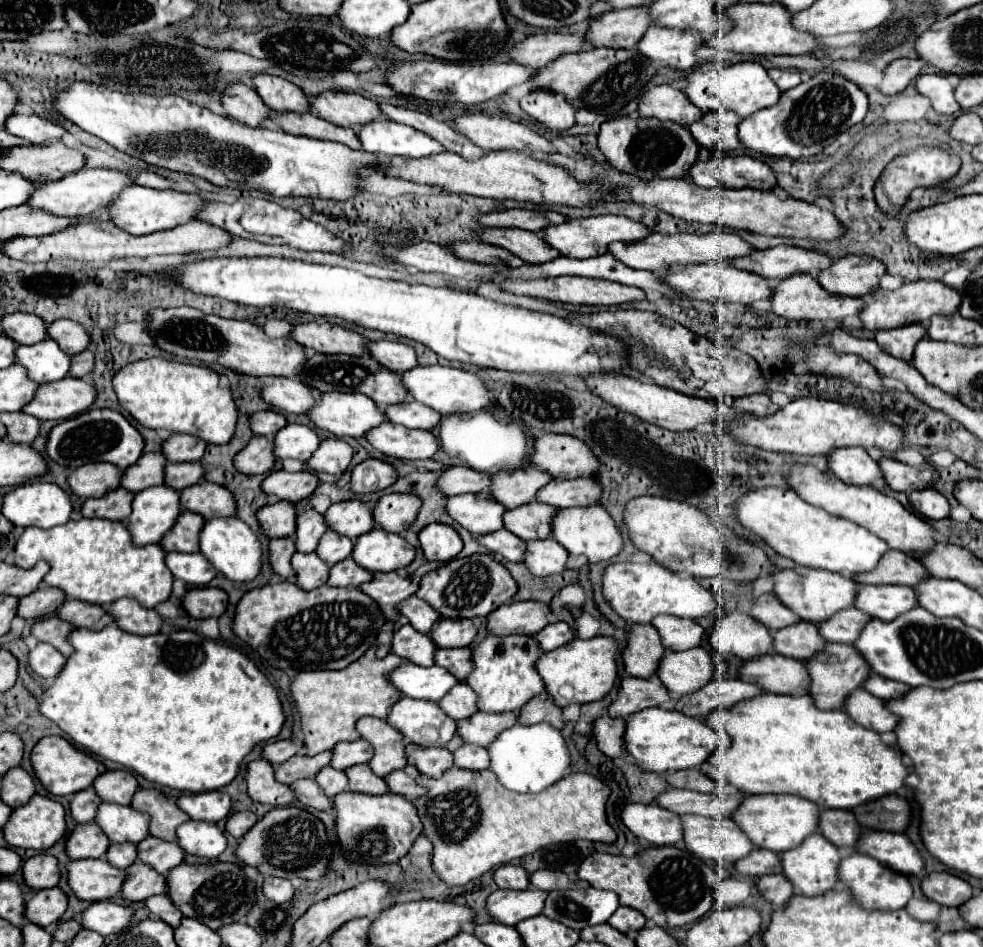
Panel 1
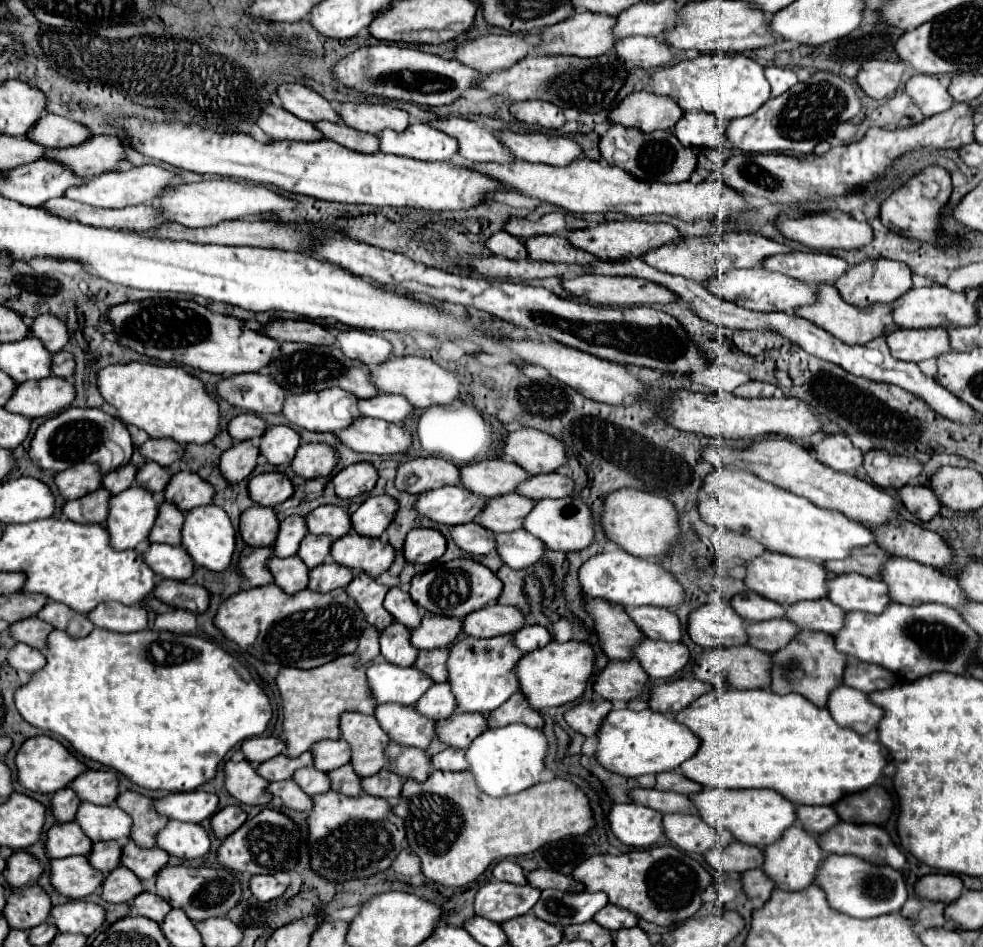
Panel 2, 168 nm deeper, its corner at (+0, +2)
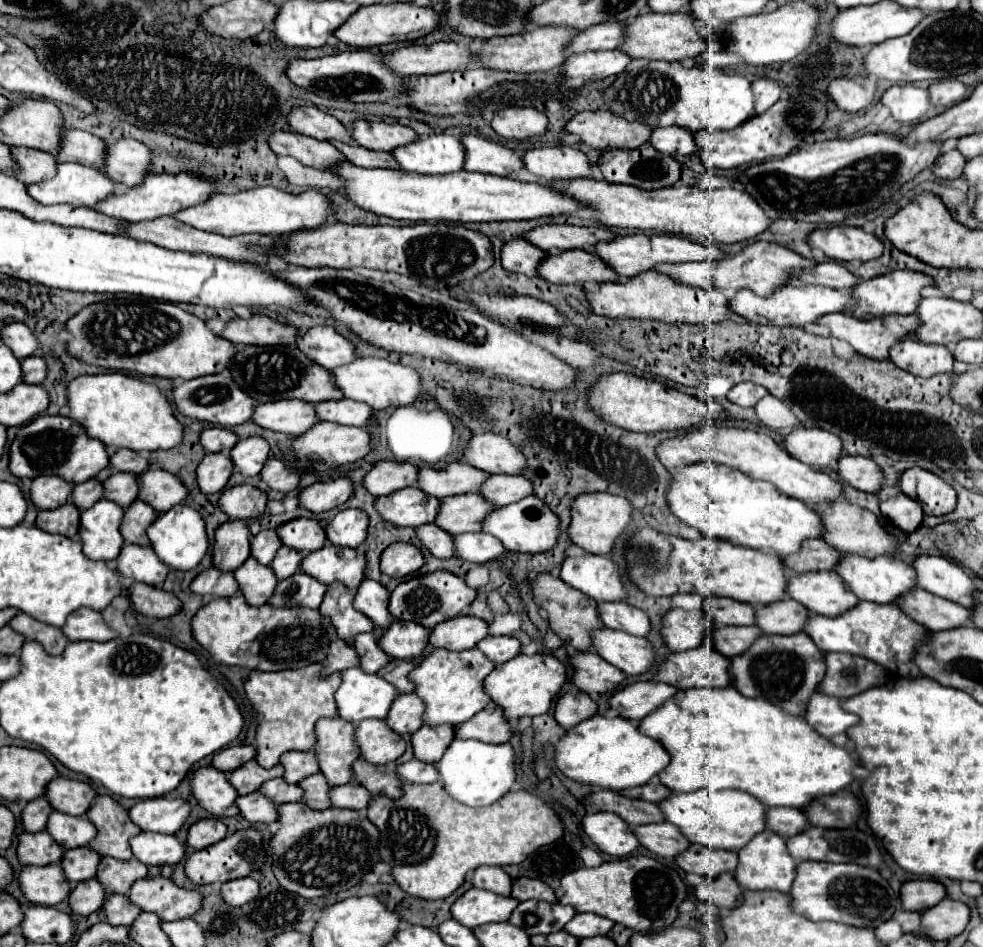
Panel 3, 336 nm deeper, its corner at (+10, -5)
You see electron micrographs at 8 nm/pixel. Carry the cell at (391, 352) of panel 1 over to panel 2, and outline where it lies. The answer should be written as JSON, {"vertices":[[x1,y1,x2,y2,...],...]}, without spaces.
{"vertices":[[340,329,334,343,346,357,358,359,368,367,380,365,392,357,392,345,376,333,362,329]]}

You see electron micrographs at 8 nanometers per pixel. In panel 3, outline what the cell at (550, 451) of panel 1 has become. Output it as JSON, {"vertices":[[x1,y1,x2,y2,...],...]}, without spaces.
{"vertices":[[474,434,466,446,464,462,488,474,522,474,526,456,506,436,500,434]]}

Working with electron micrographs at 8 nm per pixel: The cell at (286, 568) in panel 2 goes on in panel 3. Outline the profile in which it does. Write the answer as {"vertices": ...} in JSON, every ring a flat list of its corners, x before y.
{"vertices":[[248,558,238,570,234,570,234,574,250,606,266,604,278,586,274,570,270,566,262,566,260,562,256,562,256,558]]}

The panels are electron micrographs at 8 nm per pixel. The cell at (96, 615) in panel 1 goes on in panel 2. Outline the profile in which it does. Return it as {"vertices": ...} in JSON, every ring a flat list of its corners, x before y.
{"vertices":[[48,601,42,607,42,611,38,611,36,617,50,623,54,629,66,631,72,637,84,637,94,629,94,625,88,621,86,615,74,613,70,607,64,607,62,603,56,603,56,601]]}

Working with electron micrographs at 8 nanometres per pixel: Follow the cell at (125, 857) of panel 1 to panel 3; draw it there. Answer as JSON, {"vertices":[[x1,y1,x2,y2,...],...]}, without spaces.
{"vertices":[[90,846,66,850,64,860,60,862,60,866,64,868,64,874,70,880,70,884,94,878,98,864,100,864,100,854,90,850]]}

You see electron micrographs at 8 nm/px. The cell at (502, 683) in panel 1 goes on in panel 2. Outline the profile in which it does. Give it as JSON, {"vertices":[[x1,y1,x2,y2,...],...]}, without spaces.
{"vertices":[[500,635,492,639,474,639,474,637,458,639,450,647,450,657,446,661,448,685,454,691,458,711,484,715,498,709,510,695,514,695,514,691,518,691,514,667,520,655,522,653,512,645,510,635]]}

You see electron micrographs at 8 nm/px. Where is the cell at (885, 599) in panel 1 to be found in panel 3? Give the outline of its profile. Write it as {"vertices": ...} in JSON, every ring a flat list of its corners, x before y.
{"vertices":[[836,572,794,576,788,582,788,596,804,604,810,612,828,618,840,616,860,602]]}

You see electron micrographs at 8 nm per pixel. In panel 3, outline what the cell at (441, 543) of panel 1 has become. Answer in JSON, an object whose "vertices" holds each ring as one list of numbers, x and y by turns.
{"vertices":[[398,542,382,552,382,572,390,578,404,578,424,564,424,554,418,546]]}

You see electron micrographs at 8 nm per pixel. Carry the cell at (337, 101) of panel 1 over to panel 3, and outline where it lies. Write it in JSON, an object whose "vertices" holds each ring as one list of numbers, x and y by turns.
{"vertices":[[354,120,350,124,352,140,368,150,394,150,404,146,406,142,414,142,418,136,412,128,402,126,398,122,368,122,368,120]]}

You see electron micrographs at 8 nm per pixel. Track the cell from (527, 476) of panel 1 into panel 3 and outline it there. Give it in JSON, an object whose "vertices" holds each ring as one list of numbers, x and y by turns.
{"vertices":[[452,462,444,470,420,468,420,490,436,498,448,498,468,492,480,492,482,484,488,480,484,470,468,466,466,462]]}

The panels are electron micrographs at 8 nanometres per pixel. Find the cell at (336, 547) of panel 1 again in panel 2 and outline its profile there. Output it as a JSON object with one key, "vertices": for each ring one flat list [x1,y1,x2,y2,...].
{"vertices":[[306,535,302,539,296,555,306,563,308,569,312,569,312,567,318,567,320,563,328,561,330,545,332,545,332,539,326,535]]}

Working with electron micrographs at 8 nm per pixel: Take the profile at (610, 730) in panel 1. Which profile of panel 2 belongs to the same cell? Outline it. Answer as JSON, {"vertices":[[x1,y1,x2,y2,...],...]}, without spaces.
{"vertices":[[594,697,592,701,584,701,584,703,568,709,564,713,564,719,574,731,578,731,578,733,582,733,586,737,594,737,598,727,600,727,600,723,602,723,602,719,610,711,612,711,612,703,610,701]]}

